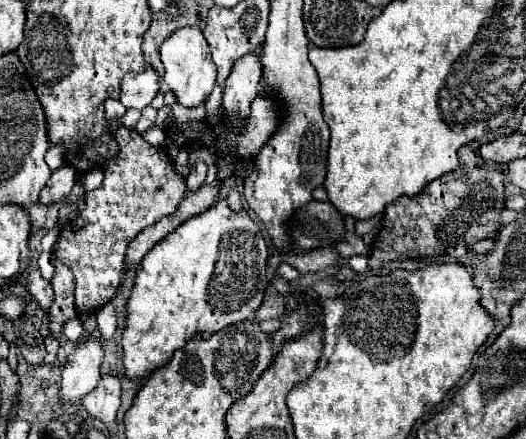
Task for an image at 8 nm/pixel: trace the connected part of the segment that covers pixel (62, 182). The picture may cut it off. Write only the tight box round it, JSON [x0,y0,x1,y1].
[40,165,76,205]

